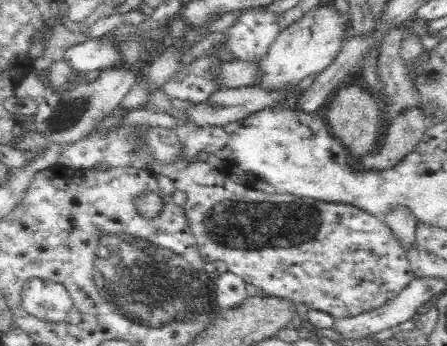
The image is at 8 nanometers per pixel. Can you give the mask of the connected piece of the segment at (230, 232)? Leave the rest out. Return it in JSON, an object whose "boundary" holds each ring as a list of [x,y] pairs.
{"boundary":[[[151,128],[146,133],[139,135],[141,144],[144,144],[151,151],[152,167],[150,172],[154,174],[163,174],[172,178],[172,182],[176,190],[182,190],[187,195],[187,201],[184,204],[184,212],[196,238],[198,245],[198,255],[204,259],[204,262],[214,262],[215,260],[222,260],[226,263],[228,270],[243,278],[247,284],[251,284],[257,290],[260,296],[274,296],[280,299],[288,299],[295,304],[302,303],[308,306],[309,310],[316,309],[322,312],[330,313],[334,318],[350,318],[357,314],[380,308],[388,300],[392,300],[399,292],[408,286],[409,280],[415,274],[412,272],[409,260],[407,259],[405,250],[402,245],[394,237],[394,234],[388,229],[382,218],[368,214],[366,211],[356,208],[354,205],[346,203],[329,203],[314,199],[305,199],[301,196],[296,196],[288,193],[266,193],[251,187],[246,184],[240,185],[234,183],[230,179],[229,173],[224,170],[218,170],[209,166],[207,162],[198,162],[192,160],[188,162],[185,158],[181,158],[182,144],[178,139],[177,132],[174,129],[166,128]]]}

